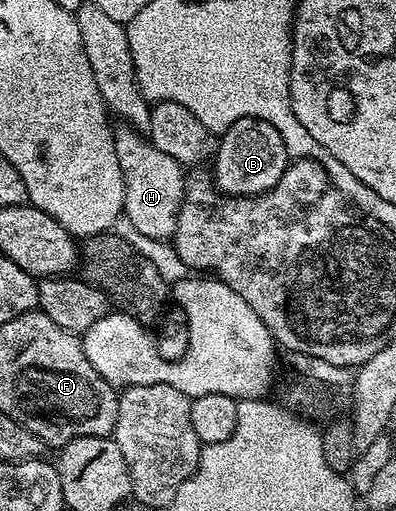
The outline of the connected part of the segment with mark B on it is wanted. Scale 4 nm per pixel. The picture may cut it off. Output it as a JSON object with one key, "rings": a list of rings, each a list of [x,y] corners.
{"rings":[[[242,118],[224,130],[218,139],[219,151],[215,154],[215,189],[221,194],[245,198],[272,190],[286,172],[289,159],[285,142],[273,124],[260,118]]]}

